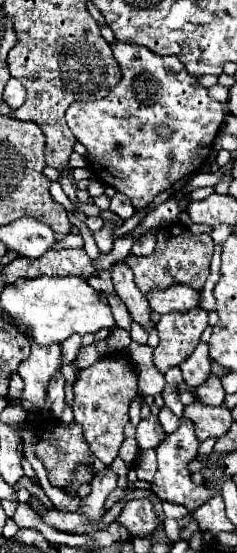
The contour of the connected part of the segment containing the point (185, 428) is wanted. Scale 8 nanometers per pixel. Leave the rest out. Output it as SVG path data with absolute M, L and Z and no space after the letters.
M184 420L180 424L180 428L166 436L164 442L160 442L160 446L156 448L156 454L158 454L158 472L152 480L152 486L150 486L150 492L162 500L162 502L170 502L170 504L182 504L186 506L188 510L196 510L198 506L202 506L204 502L208 502L210 498L216 496L216 490L214 488L206 488L206 486L198 486L190 480L190 470L188 470L188 462L196 458L196 452L198 452L198 446L200 442L196 440L194 436L194 430L192 430L192 424L188 420Z

